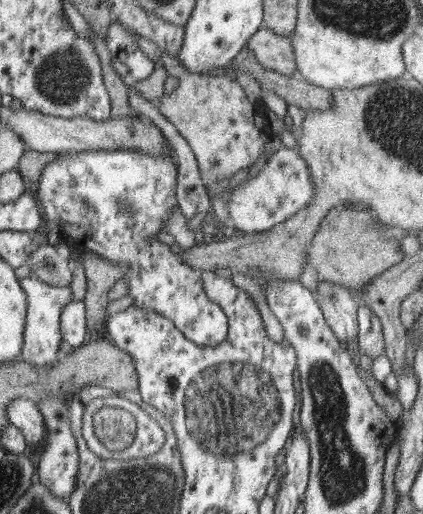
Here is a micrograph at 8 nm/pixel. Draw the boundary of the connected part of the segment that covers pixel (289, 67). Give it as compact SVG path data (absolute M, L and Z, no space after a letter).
M263 27L248 38L247 48L253 50L257 62L266 69L286 75L296 73L296 55L289 36L275 34Z

